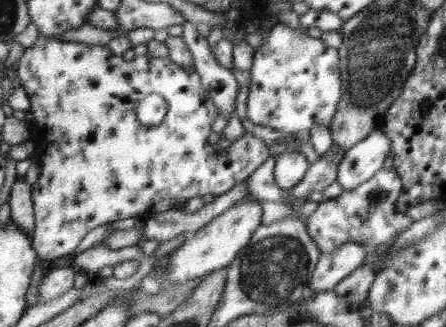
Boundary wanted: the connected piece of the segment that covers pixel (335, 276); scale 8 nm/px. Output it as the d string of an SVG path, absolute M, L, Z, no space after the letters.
M348 242L335 252L323 252L309 286L314 292L332 291L346 276L359 268L367 253L371 252L358 242Z

